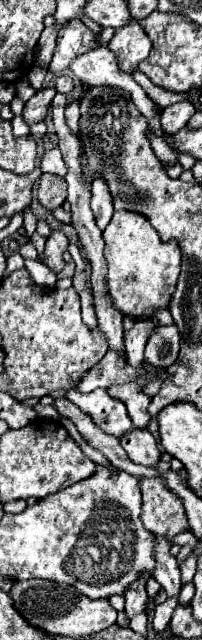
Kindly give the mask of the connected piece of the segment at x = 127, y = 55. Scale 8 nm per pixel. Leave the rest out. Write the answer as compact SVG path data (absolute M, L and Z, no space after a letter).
M130 20L126 26L116 28L114 38L110 40L108 48L116 54L120 68L130 74L130 70L134 66L138 66L138 62L148 58L150 40L148 40L144 28L136 20Z

